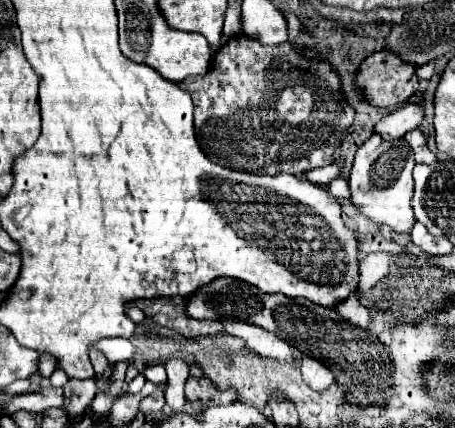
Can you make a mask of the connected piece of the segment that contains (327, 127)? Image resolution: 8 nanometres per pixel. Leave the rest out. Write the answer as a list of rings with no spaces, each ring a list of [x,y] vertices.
[[[234,36],[230,38],[222,48],[220,52],[216,54],[216,64],[210,68],[208,74],[204,76],[190,76],[186,80],[180,82],[180,88],[186,90],[192,100],[194,100],[194,128],[196,128],[196,138],[198,138],[198,144],[202,148],[202,152],[214,160],[216,164],[220,166],[226,166],[226,168],[232,168],[232,170],[246,170],[246,172],[252,172],[252,174],[280,174],[280,172],[288,172],[288,174],[294,174],[294,176],[302,176],[306,170],[312,170],[312,168],[320,168],[320,166],[328,166],[336,160],[336,148],[340,146],[342,138],[346,136],[346,130],[348,126],[352,124],[354,120],[354,108],[348,104],[346,100],[346,94],[342,92],[342,78],[340,74],[334,74],[334,68],[330,62],[326,62],[324,58],[320,58],[318,54],[308,58],[306,52],[310,48],[304,46],[304,48],[298,48],[294,46],[290,40],[288,42],[282,42],[282,44],[262,44],[258,40],[252,40],[250,36]]]

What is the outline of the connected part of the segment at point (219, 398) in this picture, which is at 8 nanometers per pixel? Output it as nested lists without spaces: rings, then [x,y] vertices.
[[[190,376],[188,378],[188,382],[186,382],[186,400],[198,412],[202,412],[206,406],[222,406],[222,404],[236,404],[236,402],[240,402],[238,394],[234,394],[234,390],[230,390],[230,388],[218,392],[218,388],[214,388],[214,382],[208,376]]]

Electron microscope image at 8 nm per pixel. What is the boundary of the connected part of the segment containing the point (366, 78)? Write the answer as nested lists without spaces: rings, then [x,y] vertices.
[[[380,50],[370,54],[360,70],[358,70],[358,80],[356,86],[370,98],[370,102],[378,108],[396,108],[404,102],[408,102],[408,98],[412,98],[418,92],[420,86],[420,78],[416,74],[416,66],[414,64],[406,64],[396,52],[390,50]]]

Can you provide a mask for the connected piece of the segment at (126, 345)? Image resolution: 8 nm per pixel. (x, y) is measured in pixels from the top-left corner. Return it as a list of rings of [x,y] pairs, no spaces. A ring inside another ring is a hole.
[[[122,338],[100,340],[98,344],[94,344],[94,348],[104,352],[104,356],[110,360],[110,364],[116,364],[120,360],[128,360],[134,354],[132,340],[122,340]]]

